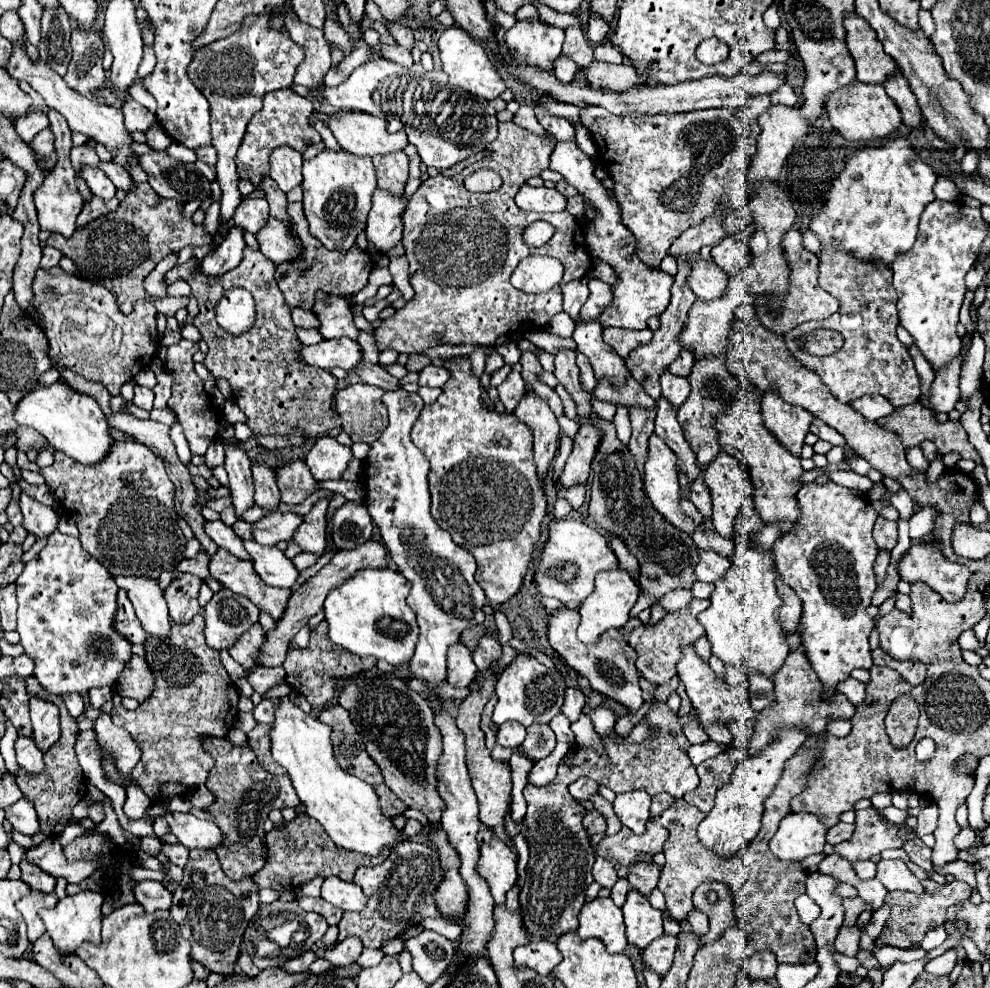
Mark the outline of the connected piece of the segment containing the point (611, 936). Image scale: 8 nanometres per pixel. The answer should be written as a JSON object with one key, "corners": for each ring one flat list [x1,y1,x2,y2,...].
{"corners":[[594,898,586,902,578,914,578,920,578,936,582,940,600,938,610,954,618,954,626,948,624,916,612,898]]}

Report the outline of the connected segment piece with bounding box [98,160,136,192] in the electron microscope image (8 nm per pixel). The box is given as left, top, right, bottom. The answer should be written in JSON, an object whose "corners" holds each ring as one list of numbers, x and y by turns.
{"corners":[[110,160,110,162,100,162,98,166,106,172,106,176,114,182,116,188,120,188,120,190,124,190,124,192,130,192,130,190,136,186,134,178,132,178,124,168,120,168,120,164,116,164,116,162]]}

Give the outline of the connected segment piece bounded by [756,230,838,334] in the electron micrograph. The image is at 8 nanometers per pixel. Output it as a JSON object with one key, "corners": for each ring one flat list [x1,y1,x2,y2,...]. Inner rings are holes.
{"corners":[[790,230,786,232,784,240,782,240,782,246,784,246,784,252,788,256,788,262,790,262,790,290,788,290,788,296,786,296,786,302,782,306,782,316,774,322,766,312,762,312,762,306,756,308,756,314,760,318,760,322,764,326,768,326,768,330,774,330,778,334,784,334,796,326,800,326,802,322,810,322,810,320,824,320,826,316,832,316,832,312,838,310,838,300,834,296,830,296,826,290,820,288,818,284,818,258,808,252,802,244,802,234,798,230]]}

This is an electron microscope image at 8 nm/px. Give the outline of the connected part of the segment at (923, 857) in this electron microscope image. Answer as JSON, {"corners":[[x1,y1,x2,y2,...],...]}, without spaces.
{"corners":[[921,839,906,842,903,847,910,860,924,870,930,879,939,884,946,884,946,878,934,871,932,868,932,849,925,846]]}

